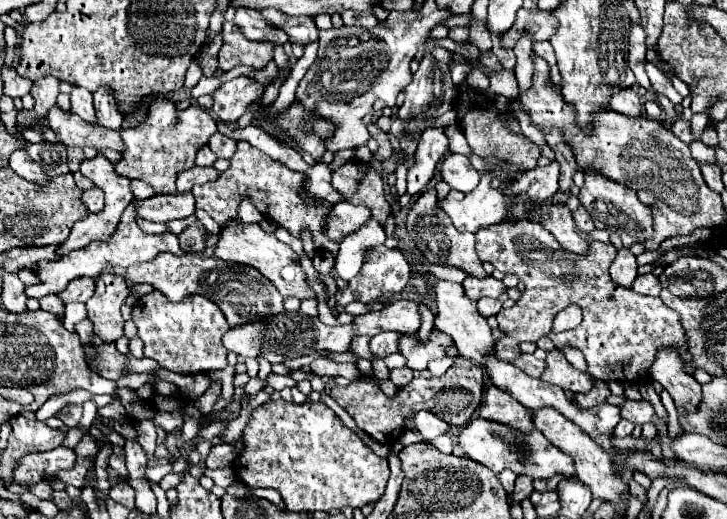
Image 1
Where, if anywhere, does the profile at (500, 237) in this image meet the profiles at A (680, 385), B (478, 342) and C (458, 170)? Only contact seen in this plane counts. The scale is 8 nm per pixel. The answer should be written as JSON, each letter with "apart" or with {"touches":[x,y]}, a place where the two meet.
{"A":{"touches":[679,358]},"B":{"touches":[494,347]},"C":"apart"}

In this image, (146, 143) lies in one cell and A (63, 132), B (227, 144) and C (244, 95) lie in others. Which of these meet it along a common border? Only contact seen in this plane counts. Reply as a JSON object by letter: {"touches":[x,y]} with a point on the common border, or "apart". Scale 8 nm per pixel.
{"A":{"touches":[122,141]},"B":{"touches":[210,137]},"C":{"touches":[212,116]}}

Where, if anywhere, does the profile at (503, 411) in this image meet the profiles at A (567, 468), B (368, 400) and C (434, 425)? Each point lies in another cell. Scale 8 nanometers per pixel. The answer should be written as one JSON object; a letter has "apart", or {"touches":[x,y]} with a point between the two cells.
{"A":{"touches":[504,424]},"B":{"touches":[481,400]},"C":"apart"}

